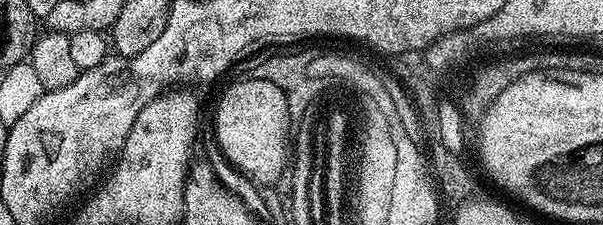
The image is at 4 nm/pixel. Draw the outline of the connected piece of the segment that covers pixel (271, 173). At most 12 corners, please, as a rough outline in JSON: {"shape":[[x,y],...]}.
{"shape":[[242,78],[220,96],[216,140],[256,184],[290,157],[287,94]]}

